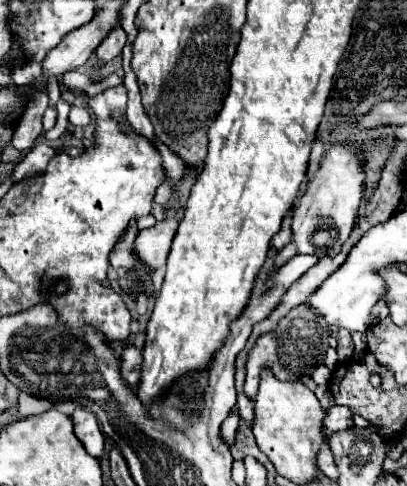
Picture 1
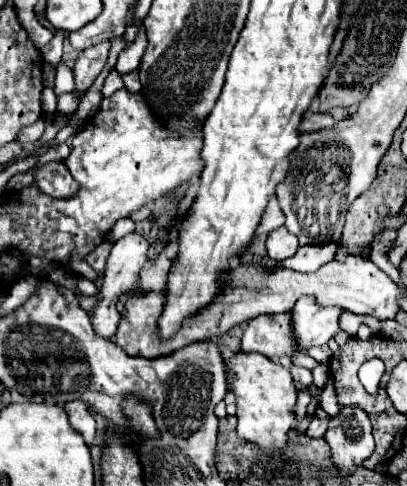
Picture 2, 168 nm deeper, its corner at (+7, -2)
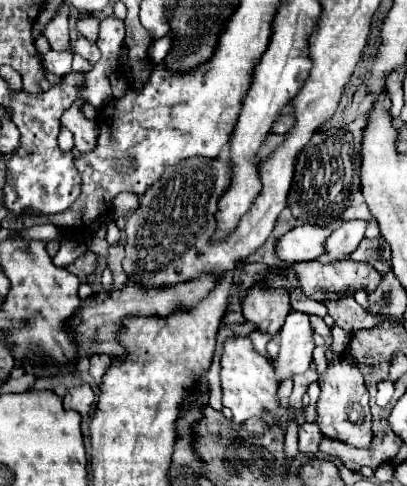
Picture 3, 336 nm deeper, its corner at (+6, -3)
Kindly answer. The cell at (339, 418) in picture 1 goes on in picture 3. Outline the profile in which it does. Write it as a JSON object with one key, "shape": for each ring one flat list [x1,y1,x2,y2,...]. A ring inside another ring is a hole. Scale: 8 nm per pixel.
{"shape":[[304,424,298,430,298,450,306,456,312,456,318,452,318,444,322,440,322,432,318,428,318,424]]}

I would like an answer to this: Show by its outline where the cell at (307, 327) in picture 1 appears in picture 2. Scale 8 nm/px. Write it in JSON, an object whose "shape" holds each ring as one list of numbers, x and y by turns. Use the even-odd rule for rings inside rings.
{"shape":[[291,311,249,319,249,325,243,333,241,351,255,351,273,361,283,357,283,353,293,355,297,351,297,339,293,339]]}

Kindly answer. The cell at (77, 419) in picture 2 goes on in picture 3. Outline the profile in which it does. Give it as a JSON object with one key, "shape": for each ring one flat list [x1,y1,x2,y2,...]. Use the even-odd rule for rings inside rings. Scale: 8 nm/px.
{"shape":[[78,384,66,392,64,408,72,408,72,410,80,412,82,416,88,416,88,412,92,410,94,398,96,396,94,396,94,390,90,388,90,384]]}

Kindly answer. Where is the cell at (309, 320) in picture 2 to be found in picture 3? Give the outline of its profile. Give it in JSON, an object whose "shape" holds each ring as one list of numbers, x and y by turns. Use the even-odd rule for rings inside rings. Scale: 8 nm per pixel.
{"shape":[[292,312,286,316,286,324,280,330,280,352,272,358,278,382,306,372,312,362,312,328,310,316,304,312]]}

